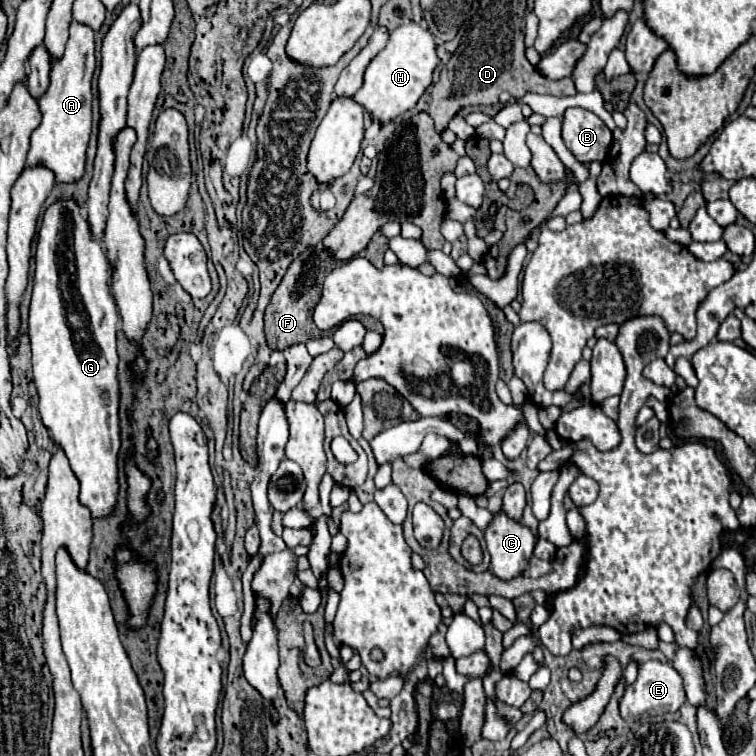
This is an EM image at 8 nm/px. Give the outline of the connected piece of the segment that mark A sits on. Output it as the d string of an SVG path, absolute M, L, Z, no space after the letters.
M80 22L70 24L70 38L66 42L66 52L62 58L52 62L50 70L50 86L38 98L42 122L30 136L30 152L28 166L46 166L54 170L56 180L72 182L84 174L86 148L92 126L92 74L96 68L94 58L94 30Z

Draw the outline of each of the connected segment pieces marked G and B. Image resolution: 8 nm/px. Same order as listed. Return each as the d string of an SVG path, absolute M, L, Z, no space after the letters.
M74 198L56 200L46 208L38 230L36 272L30 302L28 334L32 344L34 384L40 394L40 416L52 438L64 448L72 472L80 480L80 502L90 508L92 516L108 516L118 494L118 450L120 450L120 420L118 420L118 310L110 294L110 266L104 256L102 240L92 238L88 218Z
M568 108L562 122L562 138L566 148L584 164L602 162L612 144L612 132L594 114L584 108Z

